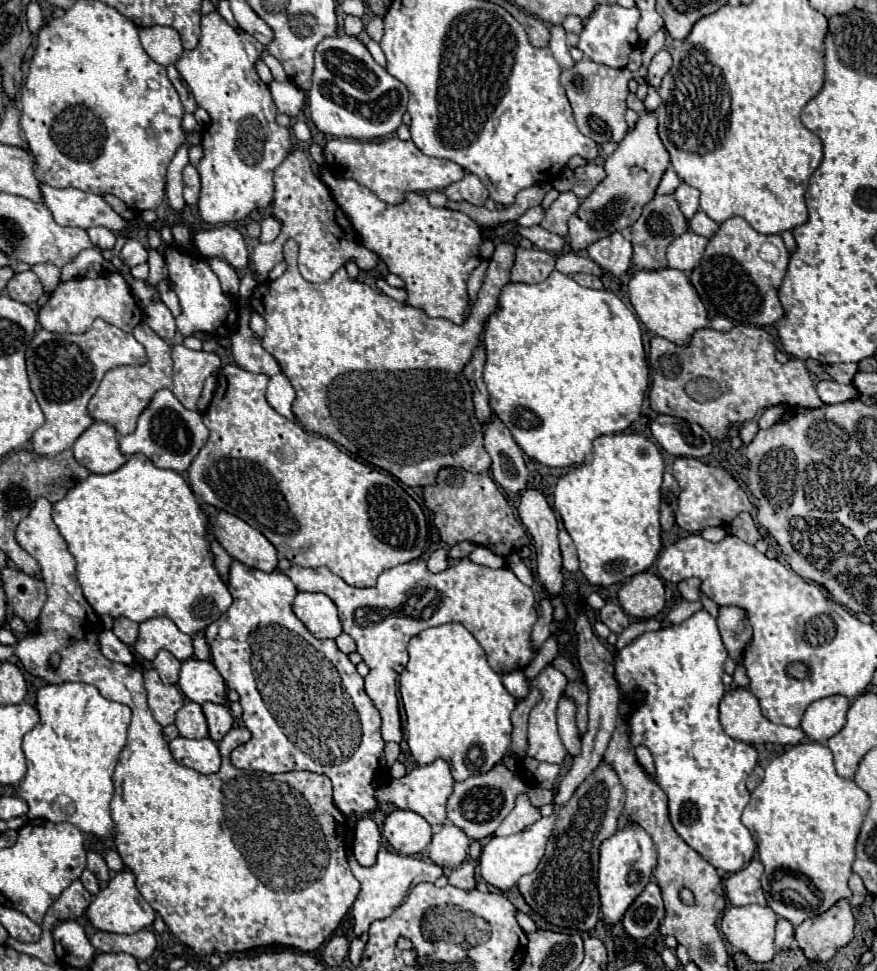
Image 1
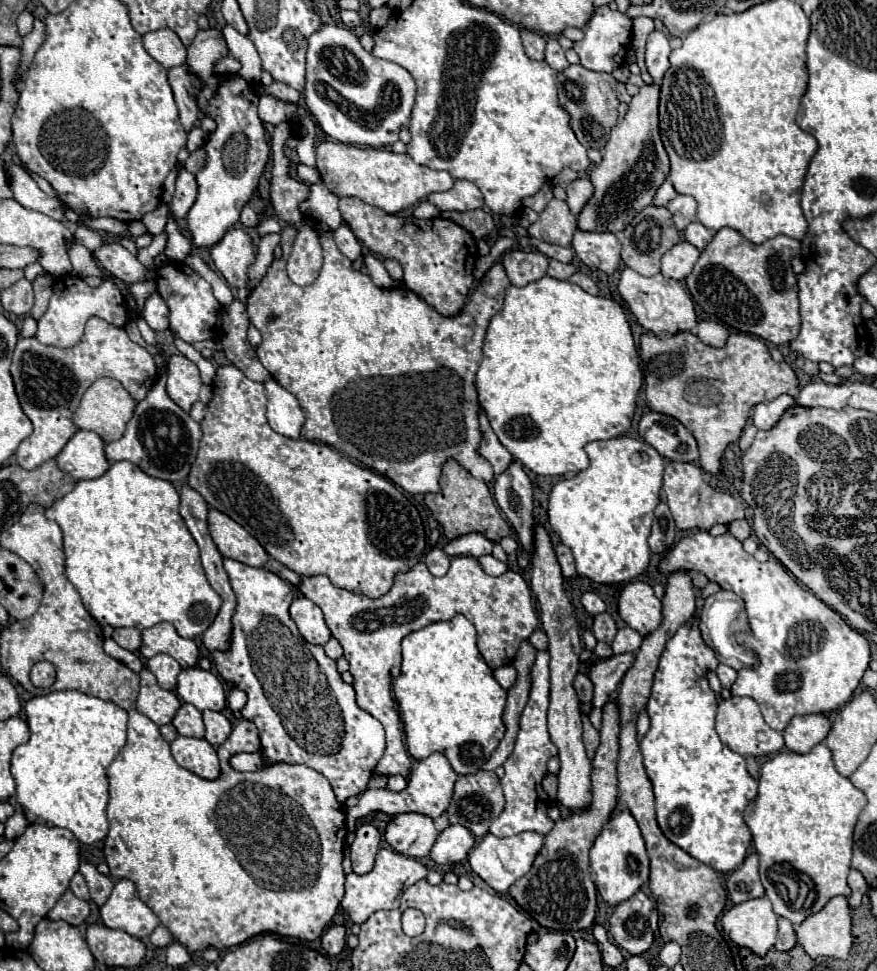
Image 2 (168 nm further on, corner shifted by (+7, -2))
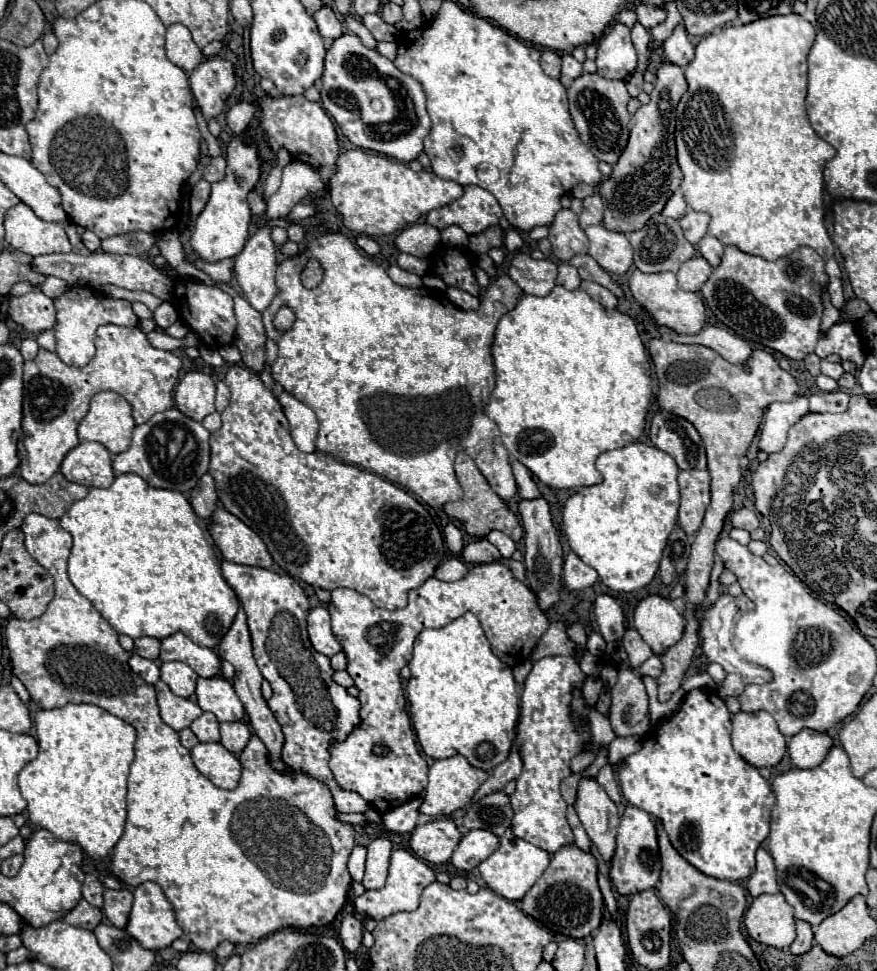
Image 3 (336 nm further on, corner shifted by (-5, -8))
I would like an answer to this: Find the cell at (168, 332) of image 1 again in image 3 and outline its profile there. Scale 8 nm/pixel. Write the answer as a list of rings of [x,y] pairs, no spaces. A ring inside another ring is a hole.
[[[163,303],[163,305],[159,305],[159,307],[155,309],[153,319],[155,319],[155,323],[157,323],[159,327],[165,329],[165,327],[169,327],[171,323],[177,321],[177,313],[175,313],[175,309],[173,309],[169,303]]]

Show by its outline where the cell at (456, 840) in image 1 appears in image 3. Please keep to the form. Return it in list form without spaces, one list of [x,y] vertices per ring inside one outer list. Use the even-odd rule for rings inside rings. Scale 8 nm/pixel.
[[[483,829],[469,831],[457,845],[457,849],[451,857],[451,863],[457,869],[471,871],[481,861],[485,861],[491,853],[495,853],[497,847],[499,847],[499,837],[495,837],[495,833],[487,833]]]

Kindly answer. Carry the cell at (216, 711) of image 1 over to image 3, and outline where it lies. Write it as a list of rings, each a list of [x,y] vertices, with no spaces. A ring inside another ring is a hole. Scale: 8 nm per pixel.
[[[235,721],[235,723],[221,723],[221,745],[235,753],[235,755],[241,755],[241,751],[245,749],[247,741],[251,737],[251,731],[247,725],[243,725],[241,721]]]

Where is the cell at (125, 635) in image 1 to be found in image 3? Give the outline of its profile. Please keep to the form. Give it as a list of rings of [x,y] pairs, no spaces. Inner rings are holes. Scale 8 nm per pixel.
[[[139,637],[135,639],[135,653],[145,657],[145,659],[157,659],[159,657],[159,647],[161,647],[161,641],[155,639],[155,637]]]

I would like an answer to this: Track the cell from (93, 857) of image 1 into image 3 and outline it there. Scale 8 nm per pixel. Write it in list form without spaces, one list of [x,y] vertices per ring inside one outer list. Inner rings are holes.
[[[107,889],[105,891],[103,913],[111,921],[111,925],[123,929],[127,925],[127,921],[129,921],[131,905],[133,905],[133,893],[129,889],[121,889],[121,891]]]

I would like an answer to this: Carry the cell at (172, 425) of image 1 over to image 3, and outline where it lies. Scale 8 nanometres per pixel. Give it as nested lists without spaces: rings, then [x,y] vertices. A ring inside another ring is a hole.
[[[179,409],[155,413],[145,425],[135,427],[131,447],[113,457],[113,469],[117,473],[137,473],[157,489],[187,493],[199,483],[199,477],[207,473],[209,435],[201,423],[185,417]]]

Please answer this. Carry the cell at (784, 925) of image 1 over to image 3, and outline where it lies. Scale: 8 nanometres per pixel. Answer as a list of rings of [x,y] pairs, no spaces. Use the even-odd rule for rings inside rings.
[[[797,921],[797,939],[791,943],[793,955],[803,955],[813,947],[813,927],[807,921]]]

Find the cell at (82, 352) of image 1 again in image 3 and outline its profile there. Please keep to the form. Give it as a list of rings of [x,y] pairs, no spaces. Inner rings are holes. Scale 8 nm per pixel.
[[[103,325],[97,329],[97,353],[93,361],[85,367],[71,367],[65,365],[55,353],[49,353],[45,349],[39,349],[39,355],[33,361],[25,363],[25,391],[23,391],[23,439],[17,445],[19,453],[19,473],[27,483],[45,483],[51,475],[55,475],[61,467],[63,457],[79,445],[77,437],[77,427],[79,421],[85,417],[89,409],[89,401],[95,393],[99,391],[115,391],[123,395],[131,407],[133,407],[133,419],[137,425],[147,423],[155,413],[167,411],[173,407],[173,387],[177,383],[179,371],[181,371],[181,357],[177,357],[173,351],[161,351],[155,349],[149,341],[147,335],[139,327],[119,327],[119,325]]]

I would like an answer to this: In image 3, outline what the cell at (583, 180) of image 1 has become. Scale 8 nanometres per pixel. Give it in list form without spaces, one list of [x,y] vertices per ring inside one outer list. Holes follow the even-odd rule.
[[[591,195],[583,199],[583,213],[579,215],[579,225],[581,229],[587,229],[591,225],[599,225],[603,221],[603,201],[599,195]]]

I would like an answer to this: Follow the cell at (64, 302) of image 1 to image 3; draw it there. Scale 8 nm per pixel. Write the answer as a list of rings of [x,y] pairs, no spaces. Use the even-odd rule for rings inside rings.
[[[71,287],[67,293],[55,299],[57,309],[57,325],[55,325],[55,339],[57,339],[57,355],[63,363],[85,367],[93,355],[95,355],[95,331],[99,325],[125,325],[133,327],[139,323],[137,315],[131,309],[129,301],[111,299],[105,295],[99,295],[97,291],[89,287]]]

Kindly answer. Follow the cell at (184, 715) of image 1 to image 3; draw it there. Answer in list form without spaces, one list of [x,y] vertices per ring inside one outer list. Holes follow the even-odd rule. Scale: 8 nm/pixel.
[[[203,713],[199,719],[191,723],[191,731],[197,735],[199,741],[219,741],[219,721],[213,713]]]

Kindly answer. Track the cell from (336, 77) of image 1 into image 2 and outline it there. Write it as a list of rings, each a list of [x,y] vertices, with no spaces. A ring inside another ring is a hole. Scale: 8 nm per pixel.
[[[323,25],[309,39],[307,83],[303,97],[315,125],[329,137],[351,145],[387,147],[399,139],[399,129],[409,125],[409,115],[415,101],[415,81],[403,67],[367,53],[351,29],[339,25]]]

